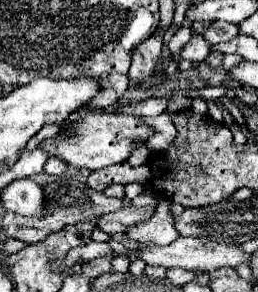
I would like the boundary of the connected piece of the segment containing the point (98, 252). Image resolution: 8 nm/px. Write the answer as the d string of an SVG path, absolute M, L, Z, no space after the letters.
M90 241L86 243L84 247L78 247L78 249L72 249L68 255L66 255L66 263L68 265L74 265L78 261L92 261L96 257L104 257L112 253L110 245L108 243L98 243L98 241Z

